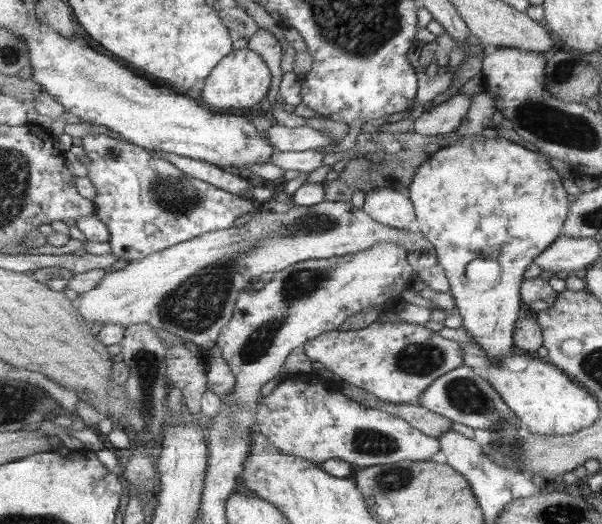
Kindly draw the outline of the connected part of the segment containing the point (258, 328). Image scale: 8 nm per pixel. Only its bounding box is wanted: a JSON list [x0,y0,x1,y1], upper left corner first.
[217,243,416,432]

